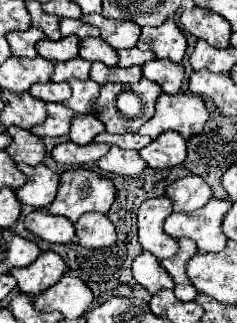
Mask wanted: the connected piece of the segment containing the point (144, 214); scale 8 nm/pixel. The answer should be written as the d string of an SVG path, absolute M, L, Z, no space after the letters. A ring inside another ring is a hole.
M166 195L146 199L138 207L138 241L140 245L156 255L158 259L168 259L176 255L178 243L164 233L162 223L172 213L172 201Z

